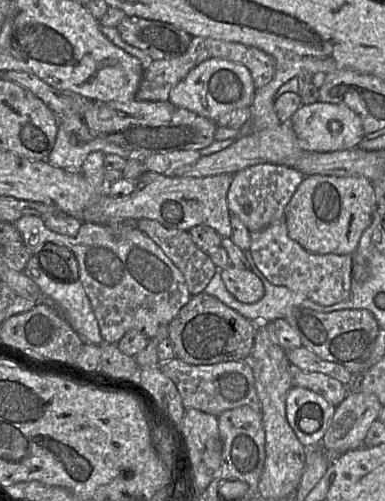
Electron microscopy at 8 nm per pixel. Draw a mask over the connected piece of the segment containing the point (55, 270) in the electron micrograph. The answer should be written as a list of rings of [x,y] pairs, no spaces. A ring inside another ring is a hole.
[[[45,243],[32,257],[35,257],[36,268],[57,282],[73,283],[79,280],[79,263],[66,246]]]

